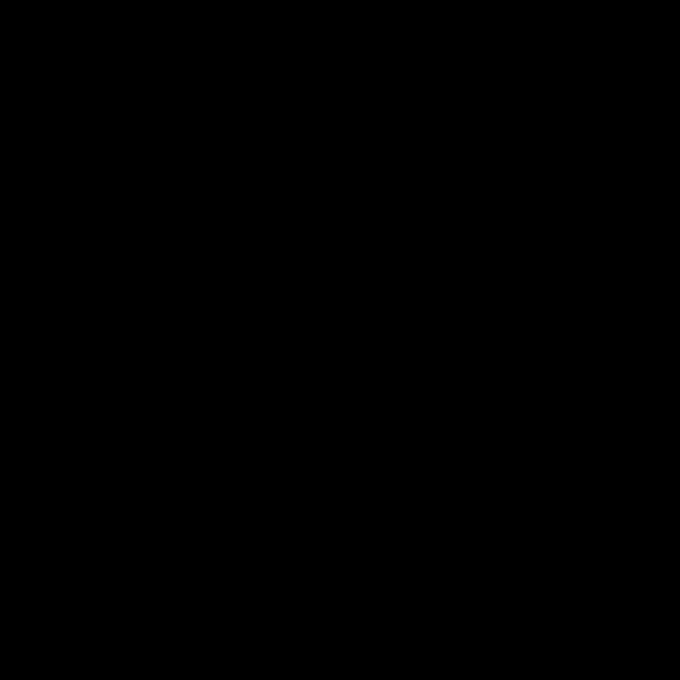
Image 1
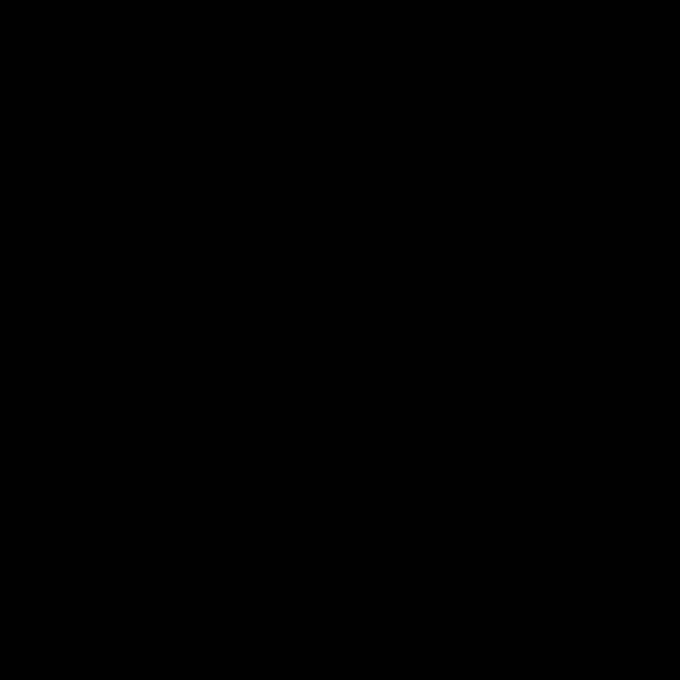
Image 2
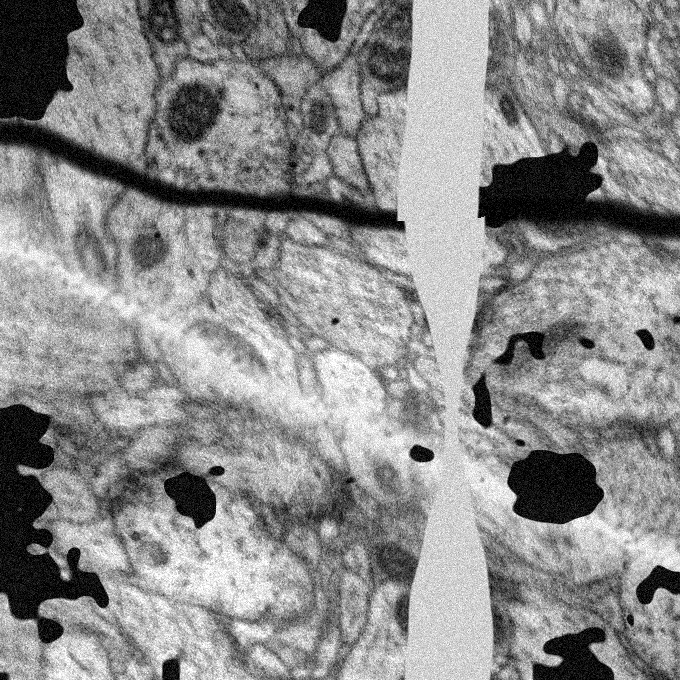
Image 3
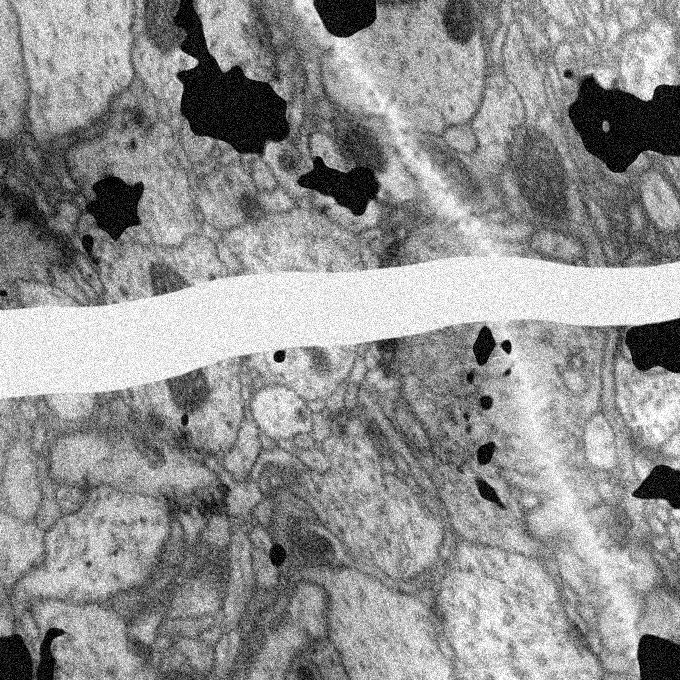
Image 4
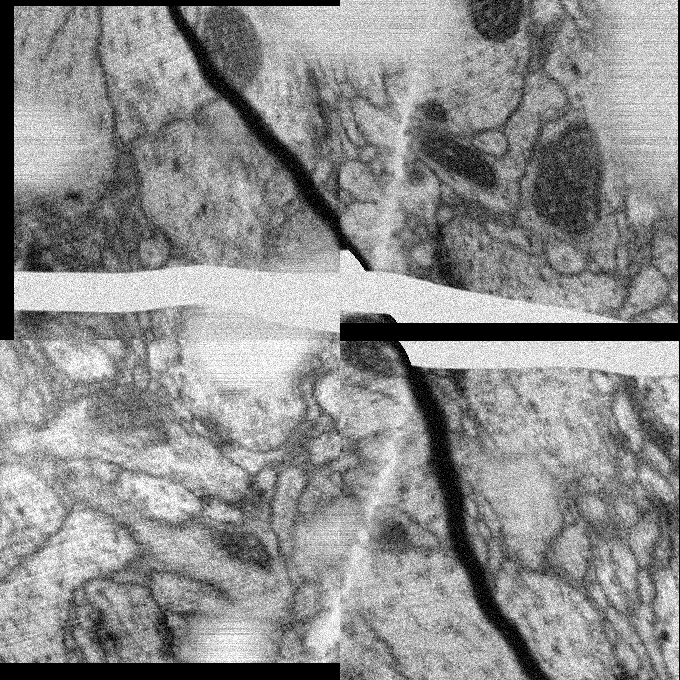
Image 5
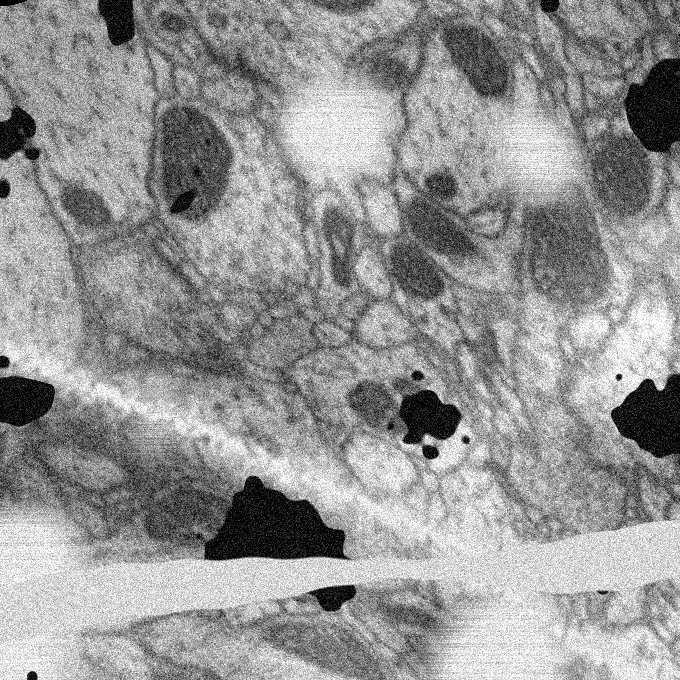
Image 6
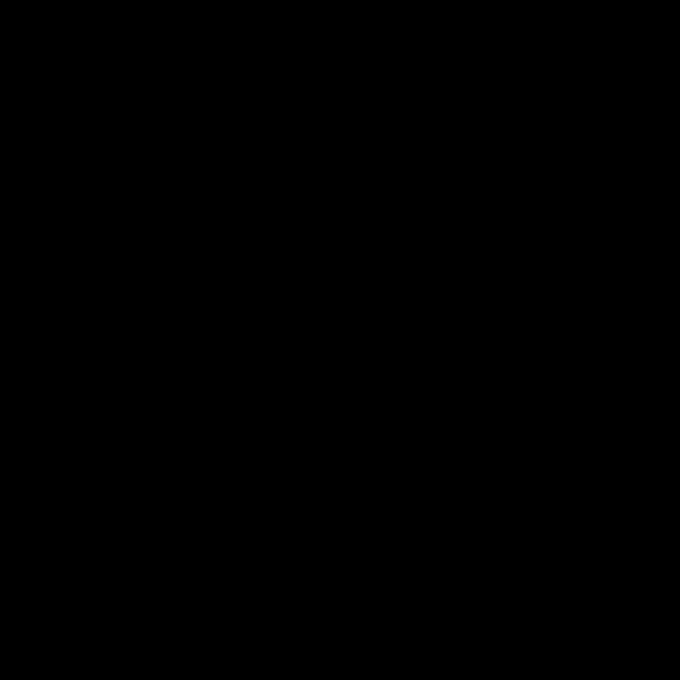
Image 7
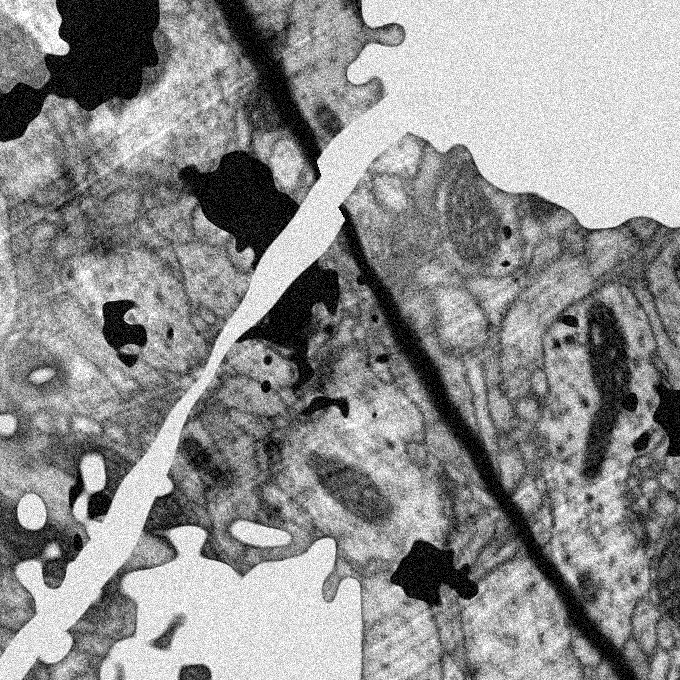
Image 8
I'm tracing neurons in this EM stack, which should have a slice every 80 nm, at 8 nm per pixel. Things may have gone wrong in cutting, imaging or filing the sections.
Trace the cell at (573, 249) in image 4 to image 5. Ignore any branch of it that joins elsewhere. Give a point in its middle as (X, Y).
(567, 258)

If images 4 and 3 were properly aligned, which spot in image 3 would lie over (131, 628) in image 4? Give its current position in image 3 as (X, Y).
(230, 644)

